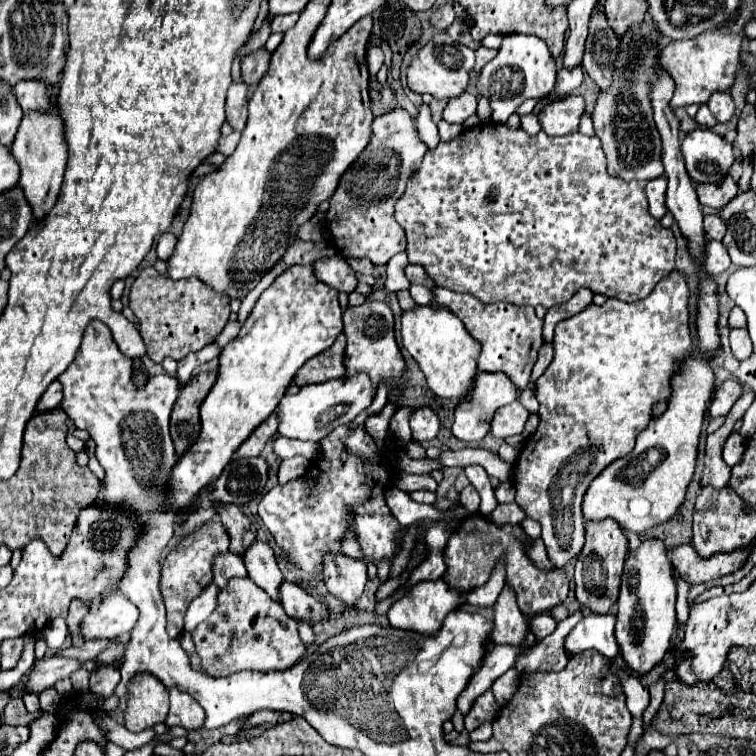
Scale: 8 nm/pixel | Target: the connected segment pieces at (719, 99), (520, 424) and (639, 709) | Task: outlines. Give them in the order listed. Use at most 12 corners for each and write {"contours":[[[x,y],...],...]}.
{"contours":[[[714,92],[708,108],[720,124],[734,116],[728,92]],[[520,400],[498,408],[492,436],[522,434],[530,412]],[[617,668],[632,714],[630,742],[642,736],[642,712],[650,696],[638,678]]]}

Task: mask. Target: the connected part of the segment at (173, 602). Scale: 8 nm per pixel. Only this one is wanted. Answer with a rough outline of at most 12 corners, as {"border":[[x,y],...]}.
{"border":[[210,520],[166,556],[160,592],[168,636],[228,552],[228,530]]}

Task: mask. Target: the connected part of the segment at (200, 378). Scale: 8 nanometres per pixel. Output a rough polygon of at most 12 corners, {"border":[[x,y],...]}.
{"border":[[198,372],[180,390],[170,416],[176,454],[196,440],[198,408],[216,372]]}

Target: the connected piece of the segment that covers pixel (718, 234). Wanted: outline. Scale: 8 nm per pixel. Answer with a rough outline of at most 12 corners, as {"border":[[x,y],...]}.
{"border":[[720,214],[704,216],[704,232],[710,240],[722,240],[726,224]]}

